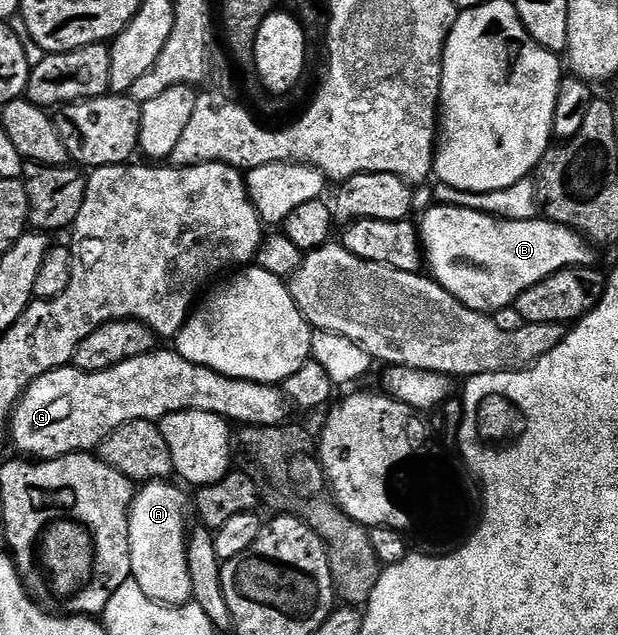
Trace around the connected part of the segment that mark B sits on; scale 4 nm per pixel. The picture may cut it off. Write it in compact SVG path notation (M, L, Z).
M440 203L435 204L435 207L429 209L422 220L419 220L419 231L420 245L423 247L424 261L427 269L429 268L430 277L455 299L461 300L466 307L483 313L494 314L512 307L521 292L559 271L596 265L596 249L582 234L569 229L568 226L537 216L529 221L513 221L496 218L495 215L485 214L480 210Z

